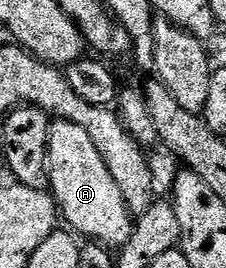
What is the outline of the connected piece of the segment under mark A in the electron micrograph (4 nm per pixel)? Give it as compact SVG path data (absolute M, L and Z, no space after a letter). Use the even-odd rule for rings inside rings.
M54 122L49 128L49 187L51 194L57 201L60 214L70 223L78 236L84 237L89 241L96 241L102 247L110 249L120 249L133 233L134 216L125 204L123 193L119 185L115 185L115 177L107 169L99 149L95 149L95 141L87 137L87 129L79 129L79 125L74 123Z

